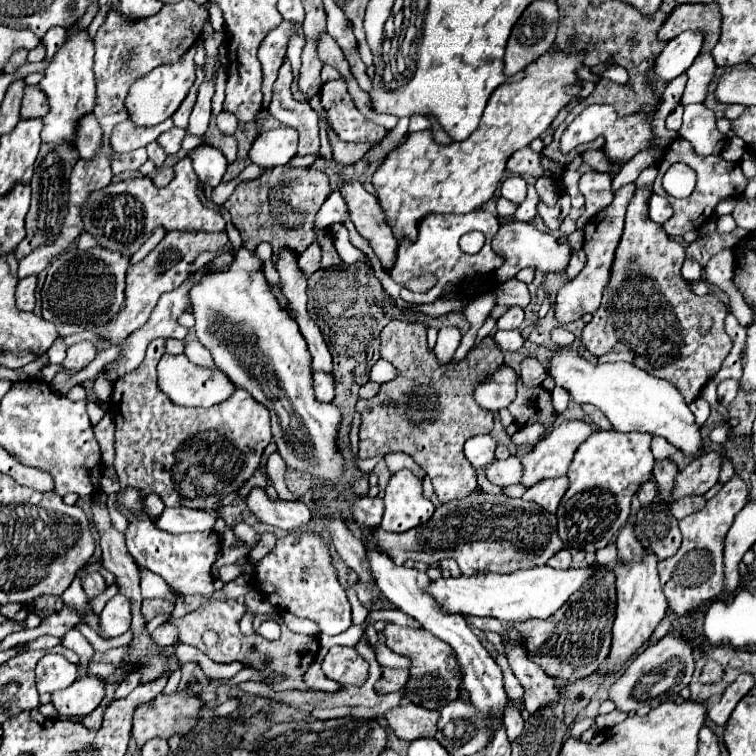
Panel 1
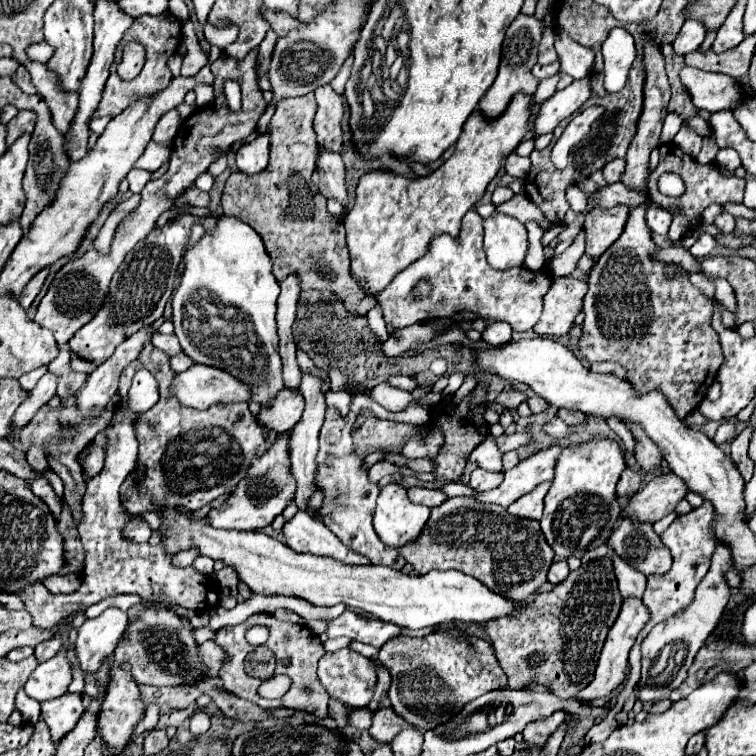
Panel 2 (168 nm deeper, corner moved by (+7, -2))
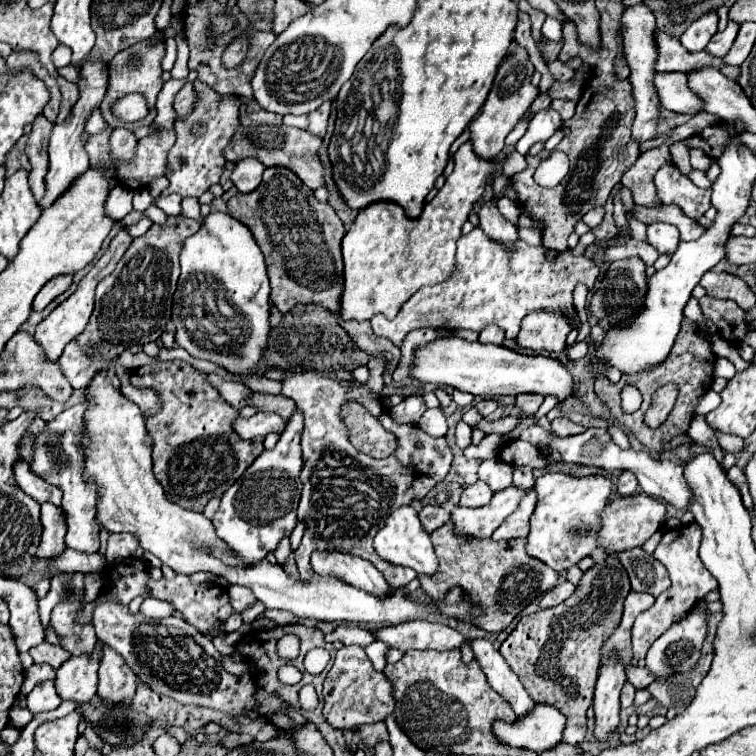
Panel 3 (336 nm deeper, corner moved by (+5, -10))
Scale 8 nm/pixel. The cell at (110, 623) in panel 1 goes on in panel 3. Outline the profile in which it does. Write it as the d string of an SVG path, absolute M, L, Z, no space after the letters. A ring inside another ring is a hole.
M98 640L92 652L72 656L56 670L56 690L62 700L76 700L84 704L96 696L102 650L104 644Z

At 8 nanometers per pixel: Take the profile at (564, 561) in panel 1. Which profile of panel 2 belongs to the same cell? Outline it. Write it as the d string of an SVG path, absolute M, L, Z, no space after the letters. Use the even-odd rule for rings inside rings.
M558 560L558 562L552 564L552 568L548 572L548 582L550 584L560 584L566 576L568 576L568 564L562 562L562 560Z

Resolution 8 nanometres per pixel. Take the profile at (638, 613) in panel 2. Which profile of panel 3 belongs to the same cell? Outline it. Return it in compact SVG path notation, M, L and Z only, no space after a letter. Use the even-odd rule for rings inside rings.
M610 656L606 664L600 666L600 676L596 682L594 696L594 712L596 712L596 738L606 740L618 728L618 712L620 712L620 692L626 682L626 672L622 672L622 664Z

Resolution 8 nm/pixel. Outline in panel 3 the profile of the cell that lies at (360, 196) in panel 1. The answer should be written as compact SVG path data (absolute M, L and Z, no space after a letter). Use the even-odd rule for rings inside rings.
M242 104L240 108L240 128L226 148L226 160L238 162L242 158L256 158L264 166L284 166L298 174L298 178L312 190L326 186L324 184L324 164L320 162L318 150L322 146L322 140L306 130L284 126L282 116L274 112L266 112L260 104Z

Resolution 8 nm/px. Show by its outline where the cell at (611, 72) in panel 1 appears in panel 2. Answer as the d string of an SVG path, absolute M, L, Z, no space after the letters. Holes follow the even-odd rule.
M588 78L574 80L564 90L558 90L552 98L548 98L540 106L540 110L532 122L532 136L536 138L536 136L552 132L564 118L572 116L588 98L590 98L590 80Z

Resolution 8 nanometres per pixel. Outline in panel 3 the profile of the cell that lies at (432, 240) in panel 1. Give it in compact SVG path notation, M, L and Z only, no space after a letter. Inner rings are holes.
M474 228L470 234L460 237L456 258L460 266L458 276L452 276L438 286L426 286L414 292L414 296L402 304L394 320L386 320L386 316L374 316L374 320L370 320L374 334L384 336L400 346L404 336L414 328L468 328L480 332L486 324L498 324L506 332L506 338L516 338L522 318L540 308L562 310L574 322L574 284L584 282L592 290L600 268L598 260L572 256L568 250L556 252L544 246L528 246L524 242L518 242L518 250L514 254L506 254L500 244L492 244L480 228Z

